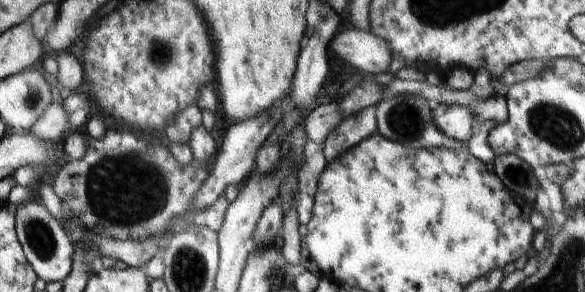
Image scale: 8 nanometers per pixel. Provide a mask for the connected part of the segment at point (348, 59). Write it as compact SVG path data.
M348 30L346 34L338 32L332 38L330 48L340 56L340 65L353 66L362 73L384 77L390 62L390 46L386 40L364 30Z

